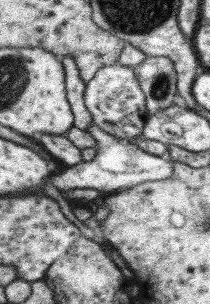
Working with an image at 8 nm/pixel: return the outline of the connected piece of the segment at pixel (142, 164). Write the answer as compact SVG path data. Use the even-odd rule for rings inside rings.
M96 123L88 132L96 138L96 157L79 165L65 166L55 172L48 182L57 190L65 192L73 188L94 188L97 191L115 193L119 189L134 189L145 182L167 180L174 176L174 164L170 158L151 154L130 139L105 132Z

